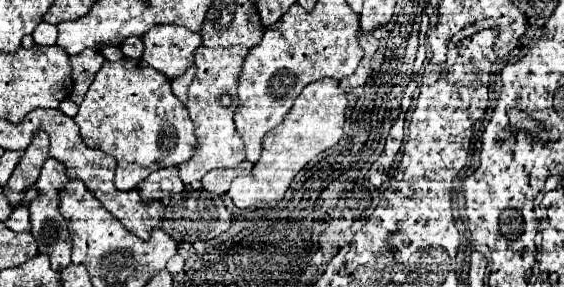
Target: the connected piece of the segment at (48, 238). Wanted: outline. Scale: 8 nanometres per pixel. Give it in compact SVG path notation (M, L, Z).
M47 159L41 171L39 181L35 183L35 189L39 191L37 199L29 203L29 217L31 217L31 235L37 241L37 247L41 253L47 253L51 257L51 267L55 271L63 271L71 263L71 235L67 231L67 223L63 223L63 215L59 213L59 193L63 191L63 185L67 185L69 177L65 173L65 165L57 159Z

